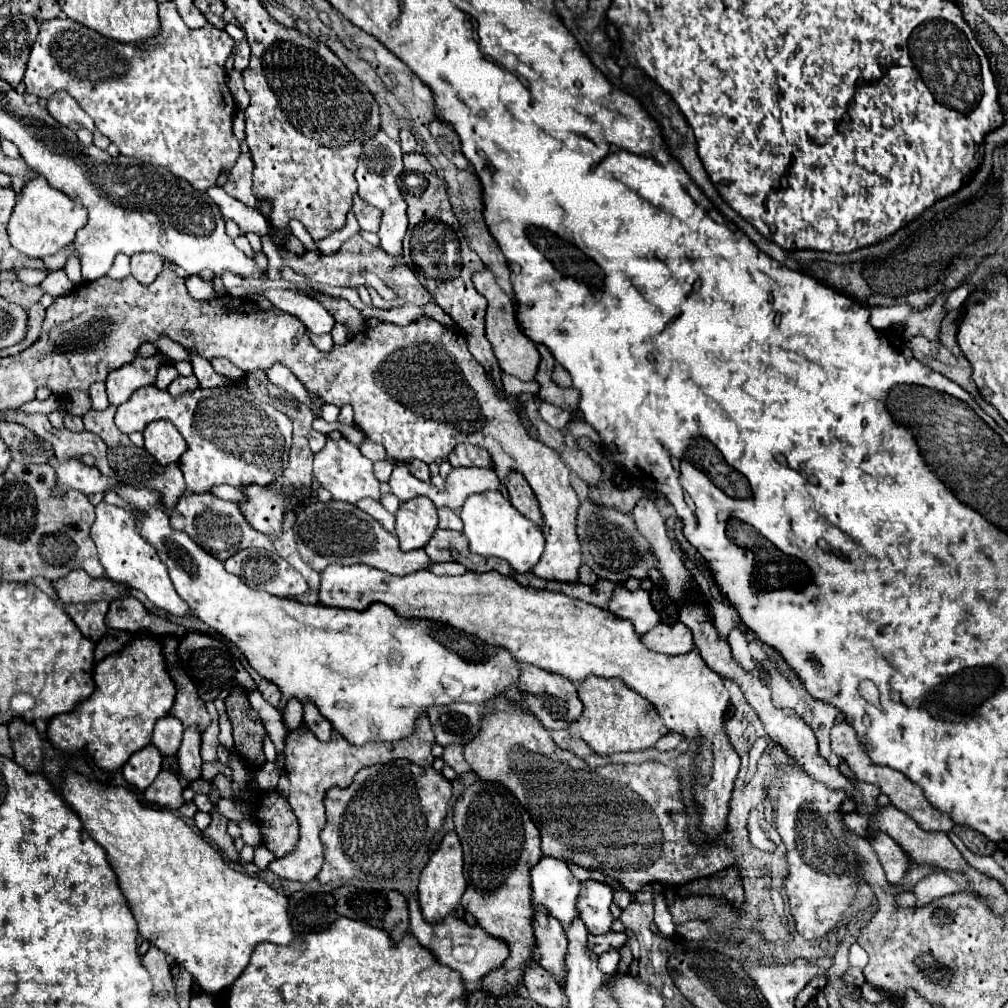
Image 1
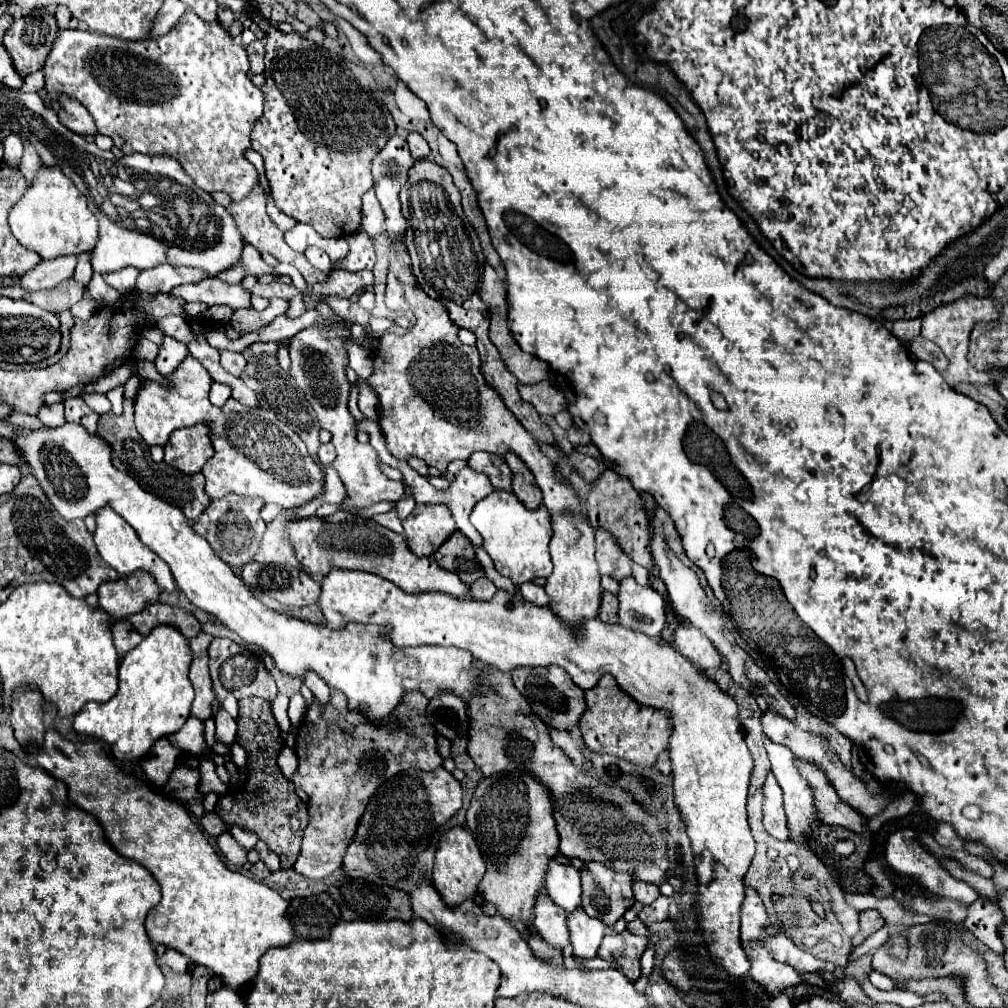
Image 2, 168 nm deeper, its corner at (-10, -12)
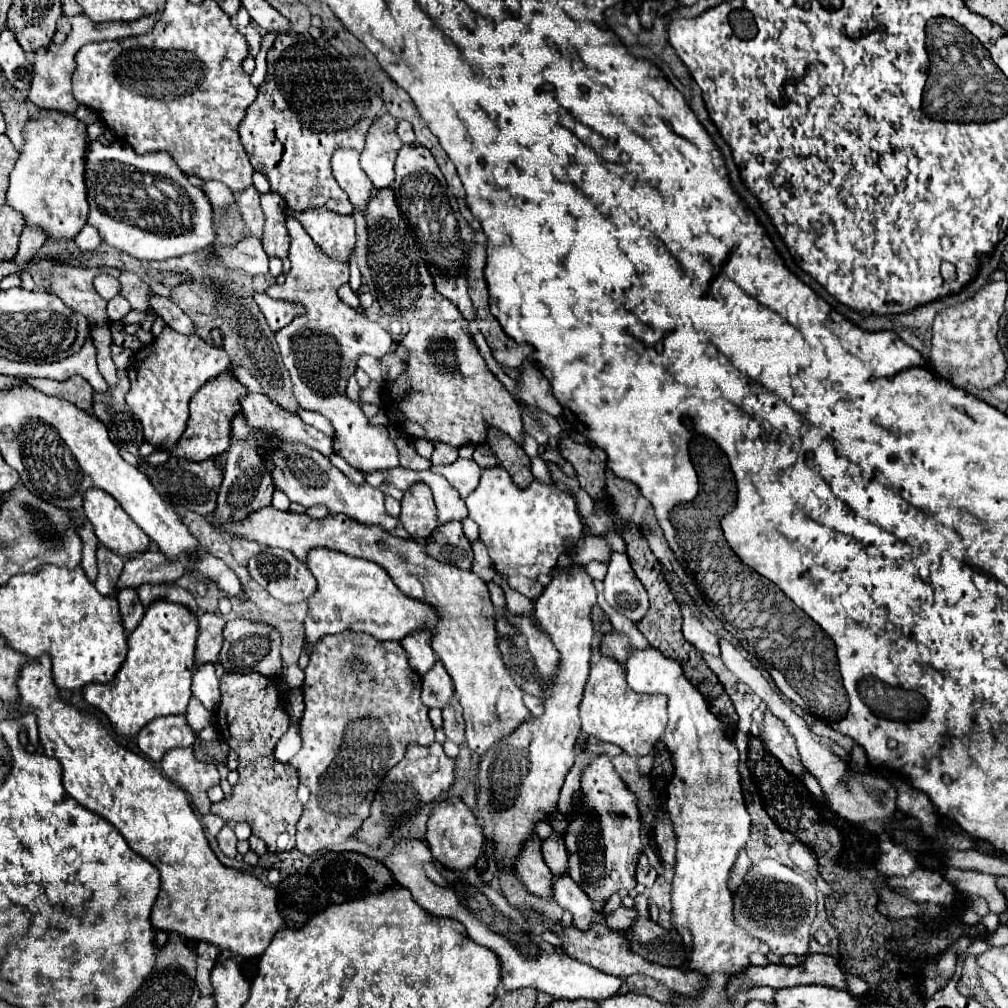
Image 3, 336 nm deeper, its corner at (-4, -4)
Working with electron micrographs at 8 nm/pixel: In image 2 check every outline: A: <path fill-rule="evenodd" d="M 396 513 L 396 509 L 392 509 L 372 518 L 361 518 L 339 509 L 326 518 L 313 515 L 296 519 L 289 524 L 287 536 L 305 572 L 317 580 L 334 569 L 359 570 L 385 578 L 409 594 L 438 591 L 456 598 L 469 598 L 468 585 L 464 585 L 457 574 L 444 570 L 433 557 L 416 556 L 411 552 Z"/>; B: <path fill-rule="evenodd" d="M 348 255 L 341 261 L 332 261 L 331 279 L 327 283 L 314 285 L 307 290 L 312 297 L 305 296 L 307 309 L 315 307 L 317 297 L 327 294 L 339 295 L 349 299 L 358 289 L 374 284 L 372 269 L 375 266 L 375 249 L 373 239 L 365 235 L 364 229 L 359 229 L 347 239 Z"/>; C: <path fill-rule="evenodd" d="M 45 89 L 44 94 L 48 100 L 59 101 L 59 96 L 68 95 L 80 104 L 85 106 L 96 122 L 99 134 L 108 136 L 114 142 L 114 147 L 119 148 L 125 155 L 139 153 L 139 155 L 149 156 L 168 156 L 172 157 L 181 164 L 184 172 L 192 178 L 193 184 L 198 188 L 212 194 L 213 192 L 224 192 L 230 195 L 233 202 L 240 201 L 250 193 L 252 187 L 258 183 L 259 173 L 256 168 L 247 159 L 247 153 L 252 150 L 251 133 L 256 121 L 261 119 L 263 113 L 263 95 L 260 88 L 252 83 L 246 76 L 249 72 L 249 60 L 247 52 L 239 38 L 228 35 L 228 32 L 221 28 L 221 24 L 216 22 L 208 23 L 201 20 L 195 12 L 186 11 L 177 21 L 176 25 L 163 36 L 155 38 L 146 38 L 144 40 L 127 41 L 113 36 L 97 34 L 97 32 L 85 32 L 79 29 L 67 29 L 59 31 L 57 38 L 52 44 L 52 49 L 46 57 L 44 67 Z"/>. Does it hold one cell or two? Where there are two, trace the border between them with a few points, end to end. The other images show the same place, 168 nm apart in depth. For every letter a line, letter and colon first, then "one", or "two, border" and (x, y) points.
A: two, border (370, 518), (381, 526), (403, 535)
B: two, border (330, 269), (339, 268), (348, 271), (368, 269), (370, 271)
C: one

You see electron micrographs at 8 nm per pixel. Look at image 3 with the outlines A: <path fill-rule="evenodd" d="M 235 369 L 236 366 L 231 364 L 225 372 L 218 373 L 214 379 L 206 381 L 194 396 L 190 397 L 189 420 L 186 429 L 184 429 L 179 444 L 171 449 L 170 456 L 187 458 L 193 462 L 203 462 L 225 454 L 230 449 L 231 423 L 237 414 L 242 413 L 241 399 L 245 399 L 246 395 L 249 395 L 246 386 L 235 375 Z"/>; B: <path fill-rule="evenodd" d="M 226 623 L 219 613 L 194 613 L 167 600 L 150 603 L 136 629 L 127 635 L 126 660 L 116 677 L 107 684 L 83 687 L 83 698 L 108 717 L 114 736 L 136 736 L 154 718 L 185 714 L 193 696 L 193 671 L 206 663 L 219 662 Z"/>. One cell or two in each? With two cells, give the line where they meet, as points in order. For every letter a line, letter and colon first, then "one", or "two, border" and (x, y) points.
A: one
B: two, border (198, 613), (196, 615), (198, 632), (194, 650), (194, 665), (196, 667)

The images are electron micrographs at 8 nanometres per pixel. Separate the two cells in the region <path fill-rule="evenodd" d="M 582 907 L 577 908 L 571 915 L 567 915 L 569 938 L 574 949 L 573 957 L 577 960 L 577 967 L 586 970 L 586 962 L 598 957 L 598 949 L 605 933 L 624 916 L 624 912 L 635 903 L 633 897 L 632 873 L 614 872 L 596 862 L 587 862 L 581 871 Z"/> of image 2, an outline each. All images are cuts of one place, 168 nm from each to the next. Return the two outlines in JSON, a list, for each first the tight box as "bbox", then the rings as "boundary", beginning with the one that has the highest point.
[{"bbox":[581,862,635,928],"boundary":[[[587,862],[581,871],[582,907],[587,916],[598,919],[611,928],[624,916],[624,912],[635,903],[632,873],[614,872],[596,862]]]},{"bbox":[567,908,610,970],"boundary":[[[577,908],[571,915],[567,915],[569,938],[574,949],[573,957],[577,960],[577,967],[586,970],[586,962],[598,957],[598,949],[605,933],[610,932],[598,919],[587,916],[583,908]]]}]

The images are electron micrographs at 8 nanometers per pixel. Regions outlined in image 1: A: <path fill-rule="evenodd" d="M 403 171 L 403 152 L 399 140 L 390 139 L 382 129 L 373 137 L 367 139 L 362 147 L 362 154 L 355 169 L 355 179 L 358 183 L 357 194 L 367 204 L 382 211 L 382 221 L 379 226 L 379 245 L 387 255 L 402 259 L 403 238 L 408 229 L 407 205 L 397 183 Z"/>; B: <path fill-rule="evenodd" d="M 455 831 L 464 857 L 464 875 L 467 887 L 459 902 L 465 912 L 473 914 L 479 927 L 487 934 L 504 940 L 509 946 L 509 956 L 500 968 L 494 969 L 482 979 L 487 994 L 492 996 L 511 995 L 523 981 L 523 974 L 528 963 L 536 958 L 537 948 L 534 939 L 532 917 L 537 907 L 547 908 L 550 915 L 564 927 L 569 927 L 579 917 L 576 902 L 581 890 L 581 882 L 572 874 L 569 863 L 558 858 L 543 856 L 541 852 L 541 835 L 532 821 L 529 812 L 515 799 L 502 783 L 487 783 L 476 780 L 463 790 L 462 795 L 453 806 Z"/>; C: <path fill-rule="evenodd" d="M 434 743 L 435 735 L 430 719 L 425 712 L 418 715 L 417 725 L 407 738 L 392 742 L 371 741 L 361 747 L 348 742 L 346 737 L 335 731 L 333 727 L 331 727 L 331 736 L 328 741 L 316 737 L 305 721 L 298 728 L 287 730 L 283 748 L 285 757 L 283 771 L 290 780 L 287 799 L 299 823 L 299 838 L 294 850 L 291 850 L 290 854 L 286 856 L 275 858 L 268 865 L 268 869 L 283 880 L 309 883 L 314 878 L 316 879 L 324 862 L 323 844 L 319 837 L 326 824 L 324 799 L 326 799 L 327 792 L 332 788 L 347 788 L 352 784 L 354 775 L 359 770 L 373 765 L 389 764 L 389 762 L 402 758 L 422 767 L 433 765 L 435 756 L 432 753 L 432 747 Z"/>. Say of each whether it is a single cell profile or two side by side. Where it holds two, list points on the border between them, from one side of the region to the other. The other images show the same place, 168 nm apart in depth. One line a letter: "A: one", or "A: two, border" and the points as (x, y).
A: one
B: two, border (543, 856), (529, 871), (531, 897), (535, 908)
C: one

